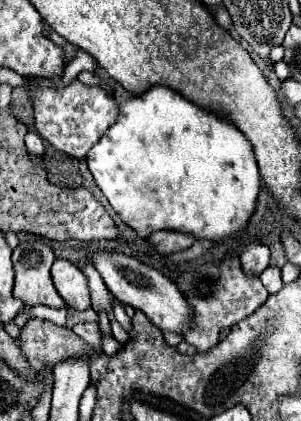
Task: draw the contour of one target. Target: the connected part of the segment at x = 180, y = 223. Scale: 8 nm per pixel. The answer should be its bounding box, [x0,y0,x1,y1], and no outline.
[87,86,261,240]

